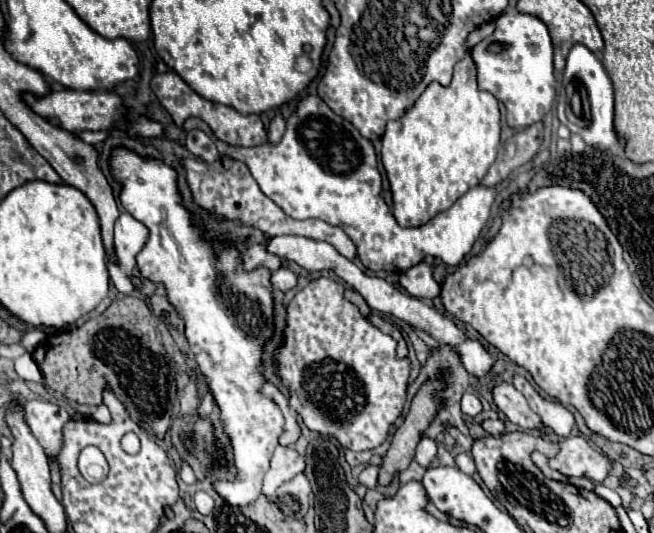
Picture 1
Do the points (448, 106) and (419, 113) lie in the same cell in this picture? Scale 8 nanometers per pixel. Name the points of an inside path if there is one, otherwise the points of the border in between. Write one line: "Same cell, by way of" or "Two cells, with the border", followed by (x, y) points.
Same cell, by way of (433, 109)

